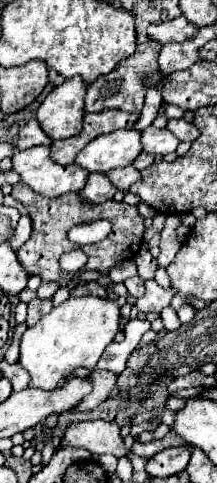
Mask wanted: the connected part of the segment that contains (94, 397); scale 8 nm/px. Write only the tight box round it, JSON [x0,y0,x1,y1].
[77,370,117,410]

